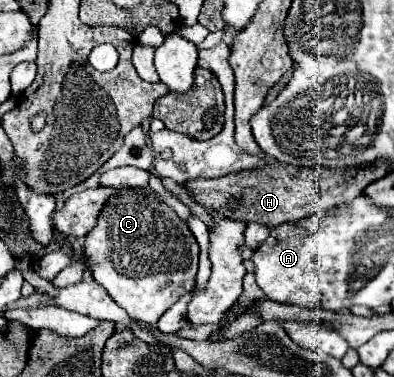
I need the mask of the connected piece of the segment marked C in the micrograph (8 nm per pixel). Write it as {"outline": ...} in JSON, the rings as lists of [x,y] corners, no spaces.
{"outline":[[[122,191],[118,197],[110,197],[102,207],[98,223],[84,237],[82,257],[88,263],[92,277],[98,285],[102,285],[108,295],[120,305],[132,319],[156,325],[158,319],[190,289],[196,285],[198,273],[198,243],[190,233],[186,221],[182,221],[166,203],[158,199],[150,199],[144,193]]]}

